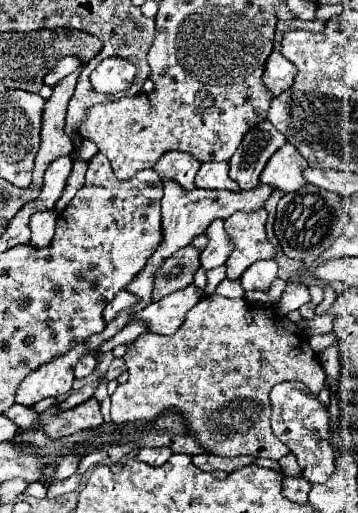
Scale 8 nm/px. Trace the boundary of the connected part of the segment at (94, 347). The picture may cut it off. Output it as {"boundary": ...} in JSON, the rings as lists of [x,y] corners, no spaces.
{"boundary":[[[165,181],[163,183],[163,189],[165,189],[165,197],[161,201],[163,205],[163,221],[161,221],[161,227],[163,227],[163,241],[157,245],[157,249],[151,253],[151,257],[147,259],[147,265],[135,275],[135,279],[127,285],[127,291],[131,295],[135,295],[139,299],[137,305],[133,305],[133,309],[123,309],[123,313],[119,313],[119,317],[115,317],[113,321],[107,323],[107,327],[97,333],[95,337],[89,337],[85,341],[89,353],[95,353],[99,351],[99,347],[109,341],[117,331],[121,331],[129,321],[131,317],[135,317],[135,313],[139,313],[139,309],[145,309],[149,303],[151,303],[151,293],[153,293],[153,281],[155,281],[155,275],[159,271],[159,267],[163,265],[163,261],[167,261],[167,257],[171,257],[175,251],[187,247],[193,243],[193,239],[201,233],[205,233],[207,225],[221,217],[221,219],[227,219],[231,217],[233,213],[237,211],[249,211],[249,209],[259,209],[263,207],[263,203],[267,201],[267,197],[271,195],[271,187],[269,185],[259,185],[257,189],[253,191],[237,191],[237,193],[231,193],[231,191],[213,191],[213,189],[193,189],[191,191],[185,191],[181,189],[175,181]]]}

